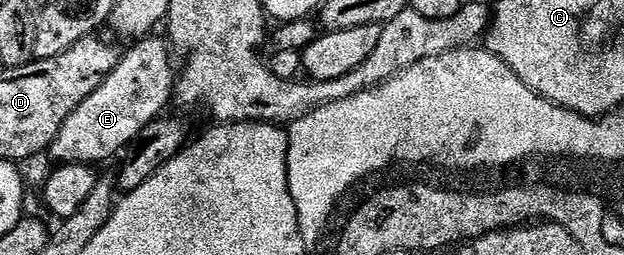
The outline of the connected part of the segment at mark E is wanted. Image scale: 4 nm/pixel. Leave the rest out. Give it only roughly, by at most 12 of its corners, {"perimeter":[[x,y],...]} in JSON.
{"perimeter":[[142,38],[67,116],[48,157],[105,162],[166,113],[175,66]]}

